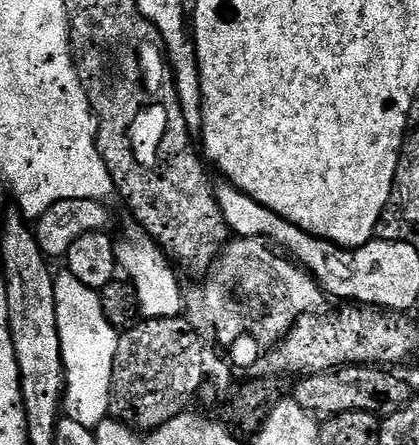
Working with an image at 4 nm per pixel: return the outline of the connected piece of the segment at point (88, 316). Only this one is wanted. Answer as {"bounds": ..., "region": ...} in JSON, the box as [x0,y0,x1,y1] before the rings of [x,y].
{"bounds":[54,269,119,429],"region":[[[68,269],[59,270],[54,276],[56,293],[56,325],[60,333],[62,364],[66,370],[66,389],[64,392],[65,418],[76,421],[91,429],[99,427],[110,415],[110,390],[112,389],[112,369],[116,361],[119,331],[104,317],[102,296],[93,291],[84,281],[79,281]]]}

